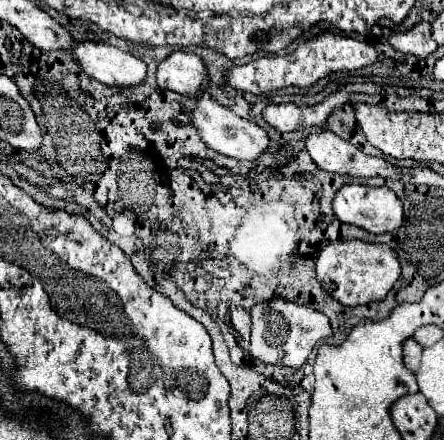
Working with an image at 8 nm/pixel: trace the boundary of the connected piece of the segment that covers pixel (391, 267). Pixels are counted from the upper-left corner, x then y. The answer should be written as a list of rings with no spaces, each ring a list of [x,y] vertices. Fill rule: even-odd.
[[[335,241],[325,247],[325,259],[317,261],[317,279],[321,285],[337,297],[339,303],[355,307],[369,301],[385,299],[395,281],[401,275],[401,263],[397,253],[385,243],[367,243],[367,241]]]

